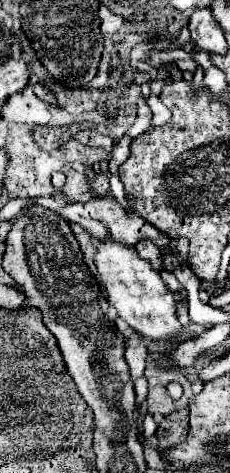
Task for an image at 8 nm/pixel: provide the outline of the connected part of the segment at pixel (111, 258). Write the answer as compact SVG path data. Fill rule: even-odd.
M100 243L94 261L106 287L110 305L118 311L120 319L124 319L134 331L156 341L174 339L182 331L176 315L174 293L160 279L158 271L154 271L148 261L138 257L136 249L126 249L126 245L120 243Z

